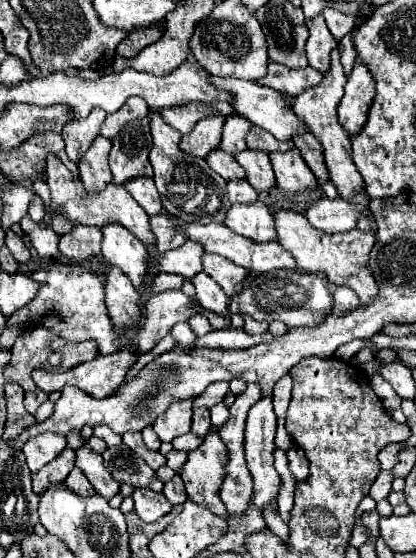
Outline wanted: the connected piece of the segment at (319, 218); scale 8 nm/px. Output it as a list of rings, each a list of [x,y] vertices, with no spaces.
[[[366,187],[360,189],[350,199],[318,199],[306,211],[310,225],[324,233],[346,233],[356,227],[362,211],[368,207],[370,195]]]

